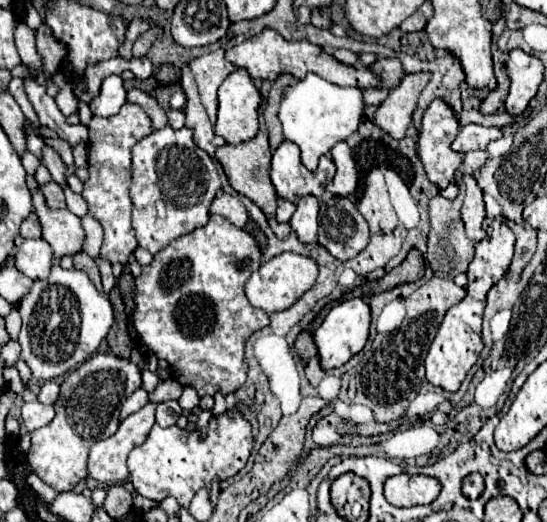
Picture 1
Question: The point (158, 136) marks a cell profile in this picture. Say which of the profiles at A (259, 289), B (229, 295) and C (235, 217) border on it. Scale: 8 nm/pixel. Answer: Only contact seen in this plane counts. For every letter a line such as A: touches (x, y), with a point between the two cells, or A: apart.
A: apart
B: touches (183, 235)
C: touches (213, 200)

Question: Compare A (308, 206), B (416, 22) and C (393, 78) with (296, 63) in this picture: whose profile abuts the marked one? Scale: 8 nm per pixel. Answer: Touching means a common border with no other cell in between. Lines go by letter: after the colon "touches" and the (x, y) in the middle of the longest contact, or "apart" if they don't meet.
A: apart
B: apart
C: touches (376, 75)

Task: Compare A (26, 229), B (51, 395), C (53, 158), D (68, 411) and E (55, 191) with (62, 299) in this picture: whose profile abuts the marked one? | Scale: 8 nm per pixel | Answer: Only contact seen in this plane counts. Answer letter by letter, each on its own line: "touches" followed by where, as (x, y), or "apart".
A: apart
B: touches (51, 379)
C: apart
D: touches (77, 365)
E: apart

